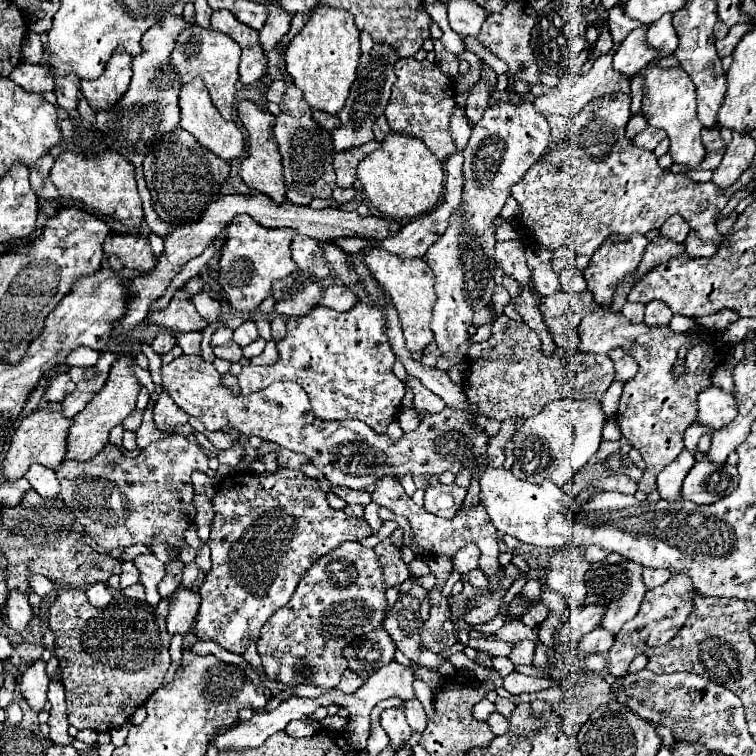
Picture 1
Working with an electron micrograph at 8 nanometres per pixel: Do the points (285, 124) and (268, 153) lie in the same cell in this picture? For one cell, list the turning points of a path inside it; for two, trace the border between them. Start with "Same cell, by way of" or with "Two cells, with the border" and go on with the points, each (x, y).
Two cells, with the border (275, 117), (273, 137), (276, 139), (277, 147), (280, 151), (282, 159), (283, 179), (285, 184), (285, 199)

